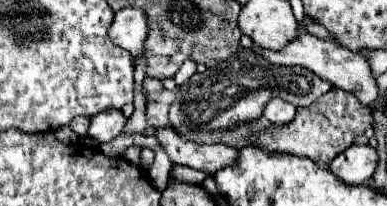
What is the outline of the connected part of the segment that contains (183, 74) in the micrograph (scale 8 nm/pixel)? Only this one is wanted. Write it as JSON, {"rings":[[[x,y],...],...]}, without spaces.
{"rings":[[[187,60],[183,63],[180,67],[178,72],[174,76],[174,80],[176,85],[180,87],[183,83],[189,81],[189,79],[193,76],[194,73],[197,71],[197,64],[191,60]]]}

